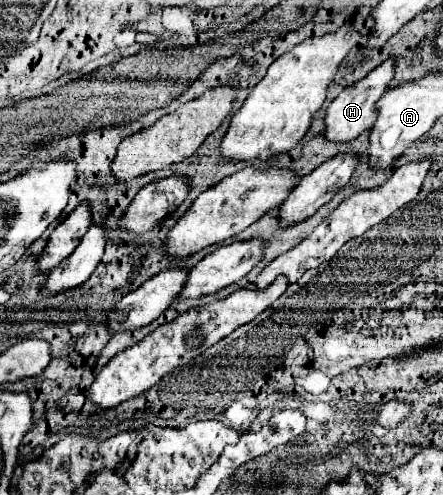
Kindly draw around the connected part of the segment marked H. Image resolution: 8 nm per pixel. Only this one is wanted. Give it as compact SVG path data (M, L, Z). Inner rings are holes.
M386 61L380 67L376 67L368 77L364 77L362 81L346 87L326 109L324 115L324 139L332 141L332 143L346 143L346 141L354 141L358 135L362 135L364 131L370 131L370 127L374 125L374 107L376 101L384 95L390 79L394 77L394 61Z

